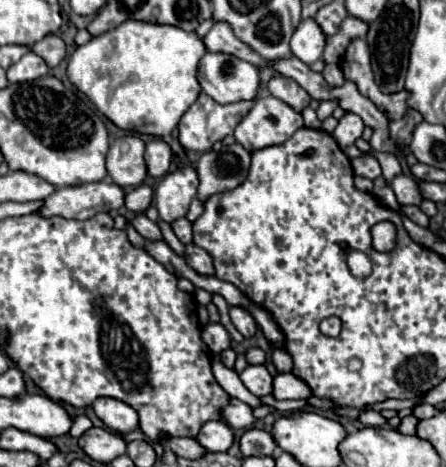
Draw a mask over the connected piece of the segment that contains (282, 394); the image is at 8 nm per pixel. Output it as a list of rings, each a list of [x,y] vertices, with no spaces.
[[[277,374],[273,378],[273,398],[275,400],[305,400],[311,396],[309,386],[301,382],[295,374]]]

